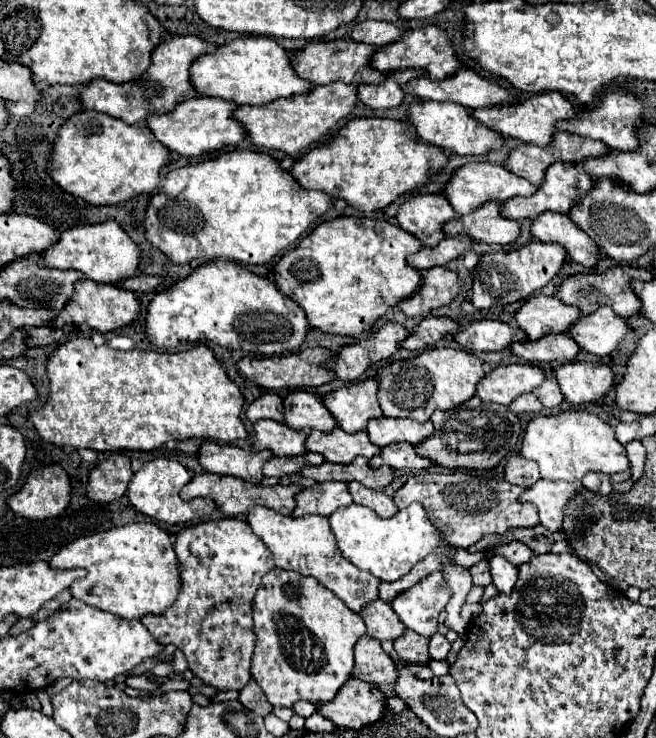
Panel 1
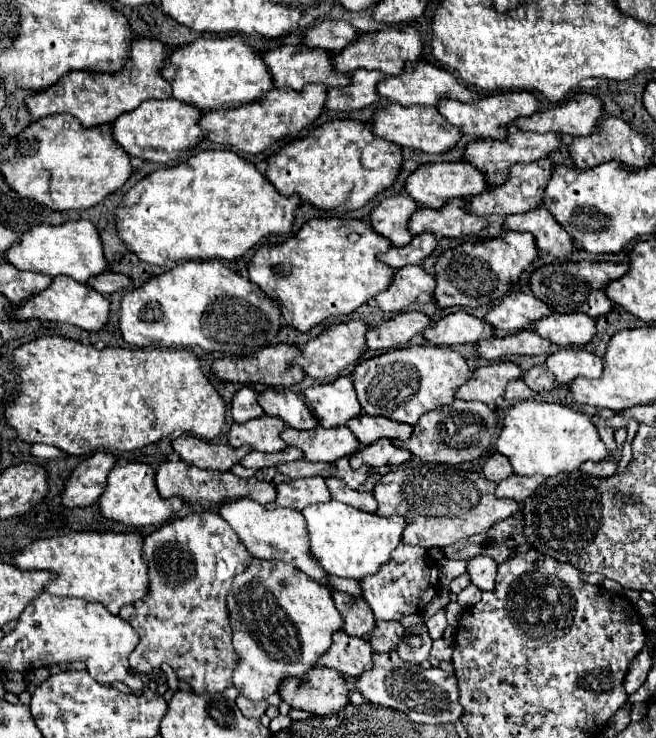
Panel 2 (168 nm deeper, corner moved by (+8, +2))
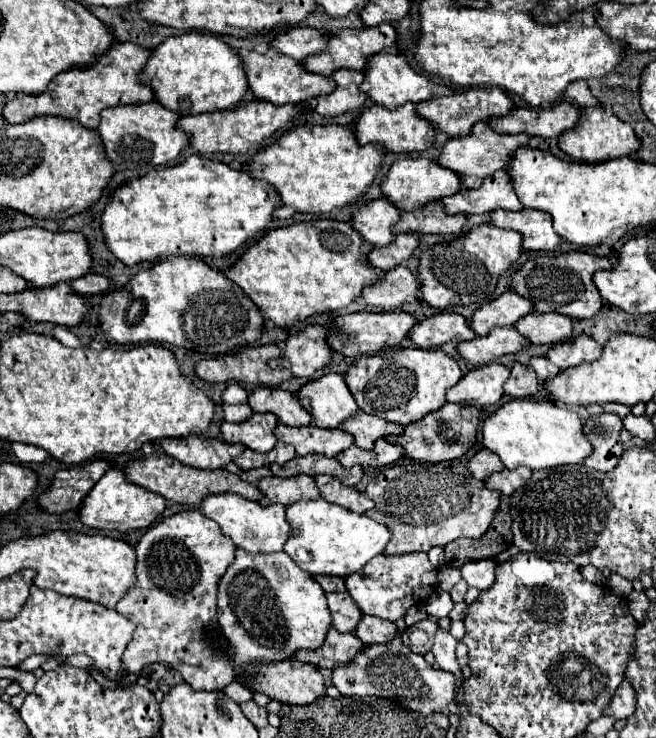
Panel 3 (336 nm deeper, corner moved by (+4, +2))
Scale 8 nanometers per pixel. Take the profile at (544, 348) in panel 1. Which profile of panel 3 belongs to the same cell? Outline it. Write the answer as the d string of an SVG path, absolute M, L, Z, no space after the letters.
M508 327L508 329L494 329L486 337L462 341L456 345L456 351L464 361L478 367L478 365L492 363L502 355L518 353L524 347L530 347L528 339L524 339L518 331L512 331L512 327Z

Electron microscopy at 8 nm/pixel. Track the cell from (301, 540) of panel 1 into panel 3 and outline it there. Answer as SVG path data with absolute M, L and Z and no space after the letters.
M216 493L216 495L206 495L200 503L202 515L208 519L216 521L218 527L222 529L224 535L228 535L238 547L250 551L250 553L274 553L282 551L286 543L286 535L290 533L290 525L286 523L286 507L276 503L262 507L256 501L242 499L240 495L230 495L230 493Z

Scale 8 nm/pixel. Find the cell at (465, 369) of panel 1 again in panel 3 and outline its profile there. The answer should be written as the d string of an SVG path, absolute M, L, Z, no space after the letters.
M406 347L372 357L360 357L348 367L344 381L364 413L406 425L442 407L442 403L446 403L446 389L456 385L462 375L460 365L444 351Z

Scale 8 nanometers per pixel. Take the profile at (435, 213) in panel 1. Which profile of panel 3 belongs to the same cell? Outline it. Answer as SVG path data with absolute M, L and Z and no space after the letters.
M374 199L364 203L360 209L352 213L350 225L366 239L370 245L374 243L376 247L392 243L394 233L390 231L392 223L396 223L400 217L400 211L384 199Z

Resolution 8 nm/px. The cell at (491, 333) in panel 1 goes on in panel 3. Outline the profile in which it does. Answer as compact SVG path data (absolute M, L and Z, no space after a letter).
M438 313L426 317L424 321L416 323L408 337L422 349L436 349L446 341L460 343L474 339L474 331L470 329L468 321L458 313Z

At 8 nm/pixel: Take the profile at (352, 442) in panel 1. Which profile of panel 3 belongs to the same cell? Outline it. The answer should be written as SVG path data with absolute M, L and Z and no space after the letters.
M278 423L274 435L284 443L294 445L298 455L320 453L326 457L336 457L340 451L354 445L354 439L350 439L350 435L346 435L342 429L320 429L314 425L290 427Z

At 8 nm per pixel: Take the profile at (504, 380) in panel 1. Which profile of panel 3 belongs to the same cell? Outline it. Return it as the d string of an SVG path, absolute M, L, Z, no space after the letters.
M498 363L476 367L446 391L446 401L474 407L494 405L504 393L502 385L508 379L508 375L510 369Z

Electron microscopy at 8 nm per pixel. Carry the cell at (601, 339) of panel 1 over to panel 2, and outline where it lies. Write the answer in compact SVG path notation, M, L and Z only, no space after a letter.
M552 313L534 323L534 331L560 347L588 345L596 337L596 319L584 313Z

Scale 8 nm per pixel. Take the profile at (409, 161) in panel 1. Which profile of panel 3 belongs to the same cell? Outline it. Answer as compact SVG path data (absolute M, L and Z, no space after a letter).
M302 125L286 131L280 139L276 139L266 149L258 151L248 161L248 175L254 179L268 181L280 195L280 201L288 207L292 207L298 213L328 213L334 209L342 209L350 203L356 203L370 187L374 177L380 171L380 163L384 157L382 145L360 145L356 141L356 135L352 129L342 125L324 125L324 127L312 127Z

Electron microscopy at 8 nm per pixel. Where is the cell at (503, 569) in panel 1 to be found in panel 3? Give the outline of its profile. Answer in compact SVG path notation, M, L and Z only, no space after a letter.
M480 559L480 561L470 561L460 567L462 579L468 583L468 587L476 587L480 591L490 589L494 583L494 569L496 563L492 559Z

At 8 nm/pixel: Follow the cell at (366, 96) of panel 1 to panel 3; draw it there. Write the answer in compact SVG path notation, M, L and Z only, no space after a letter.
M338 69L332 73L332 79L336 83L336 89L332 91L332 95L320 95L316 97L316 111L324 117L336 117L346 113L348 109L360 109L366 101L366 95L362 95L362 91L358 91L358 83L362 81L362 77L358 73L350 71L350 79L348 79L348 71L346 69Z

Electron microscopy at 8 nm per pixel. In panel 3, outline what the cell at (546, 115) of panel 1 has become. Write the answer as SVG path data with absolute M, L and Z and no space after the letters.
M474 87L474 89L468 89L468 91L456 91L454 95L448 95L448 97L428 99L428 101L422 101L422 103L416 105L418 117L430 121L438 131L444 131L450 137L468 135L474 123L486 121L488 117L506 115L510 109L512 109L512 101L498 87Z

